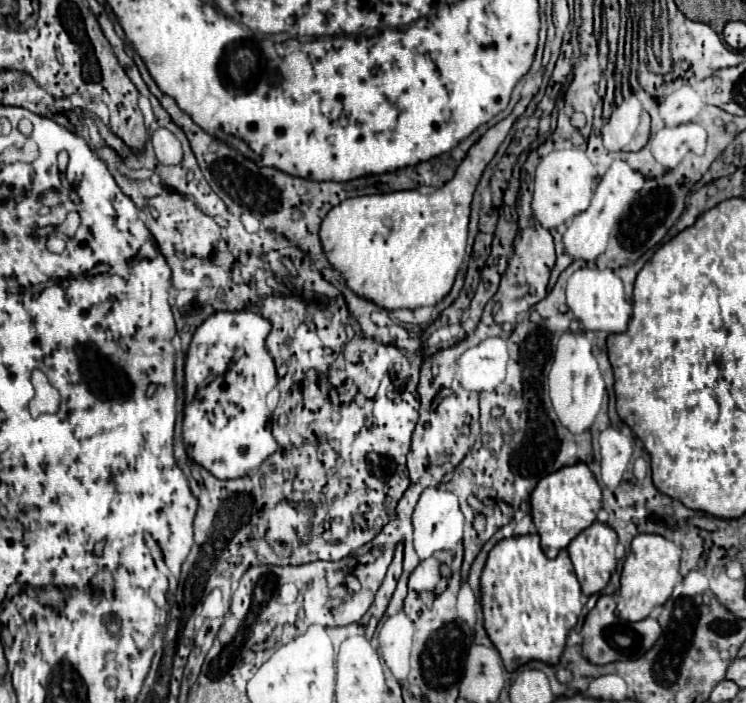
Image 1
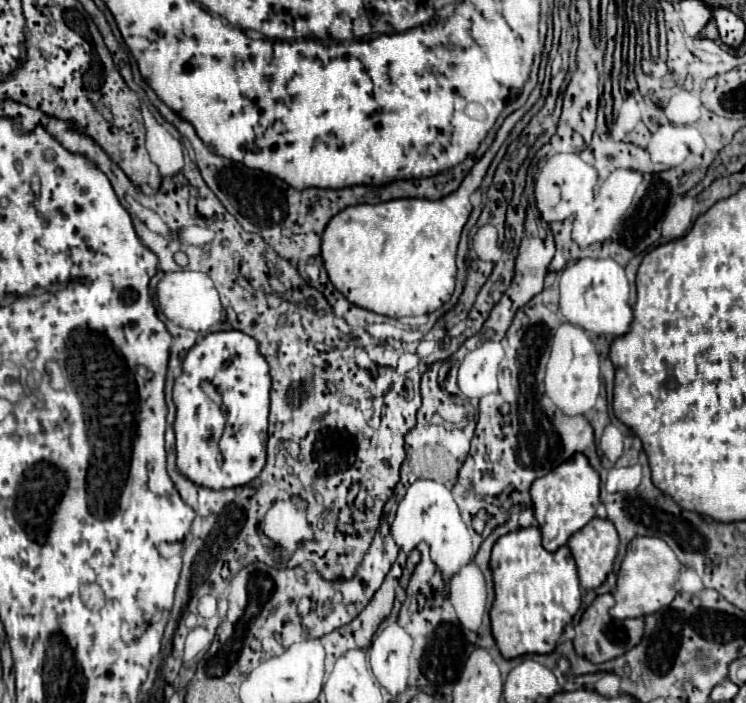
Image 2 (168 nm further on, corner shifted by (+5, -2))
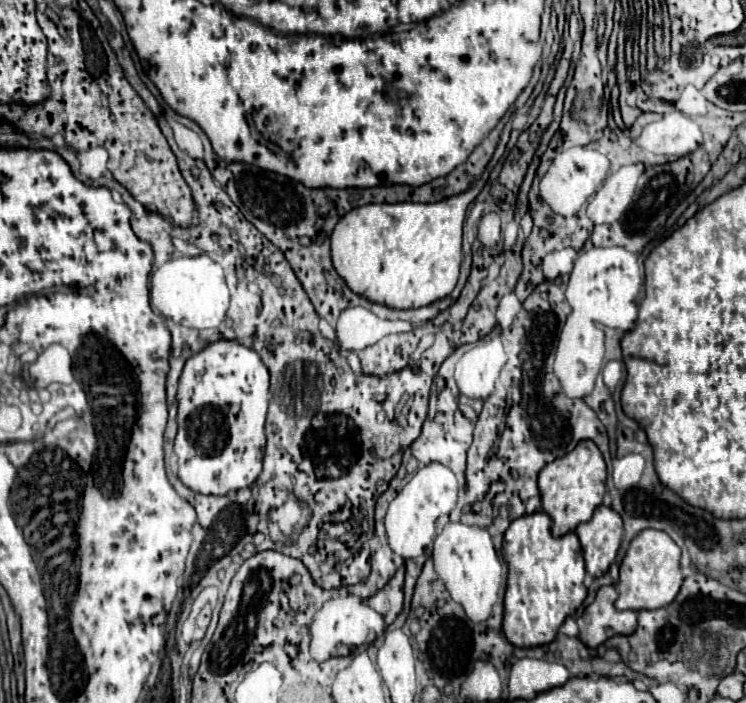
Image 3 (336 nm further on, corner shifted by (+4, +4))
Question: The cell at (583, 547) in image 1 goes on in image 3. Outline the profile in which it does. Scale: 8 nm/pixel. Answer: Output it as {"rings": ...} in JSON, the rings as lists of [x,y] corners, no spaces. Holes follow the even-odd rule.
{"rings":[[[600,505],[592,519],[576,527],[590,577],[602,577],[614,563],[622,541],[622,519],[614,509]]]}

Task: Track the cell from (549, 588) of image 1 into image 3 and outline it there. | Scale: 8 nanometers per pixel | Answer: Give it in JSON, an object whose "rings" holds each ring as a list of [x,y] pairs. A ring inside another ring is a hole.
{"rings":[[[544,511],[514,519],[504,533],[502,555],[508,565],[502,631],[514,647],[552,643],[560,625],[586,597],[584,557],[576,533],[552,537],[550,517]]]}

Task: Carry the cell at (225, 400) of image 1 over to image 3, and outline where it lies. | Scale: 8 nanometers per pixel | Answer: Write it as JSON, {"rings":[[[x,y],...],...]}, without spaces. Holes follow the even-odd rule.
{"rings":[[[220,339],[192,355],[178,381],[178,435],[174,451],[178,455],[180,481],[204,495],[226,495],[230,489],[250,487],[262,471],[264,455],[264,421],[270,401],[270,373],[260,355],[236,339]]]}

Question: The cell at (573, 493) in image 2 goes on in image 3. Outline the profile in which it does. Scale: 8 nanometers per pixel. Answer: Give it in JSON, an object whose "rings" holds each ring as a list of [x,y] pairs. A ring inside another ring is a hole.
{"rings":[[[580,441],[578,447],[568,455],[552,461],[550,465],[546,465],[546,469],[542,469],[542,473],[538,475],[538,489],[542,509],[552,519],[552,535],[562,537],[574,531],[580,523],[592,517],[594,509],[602,503],[602,497],[606,493],[606,463],[602,459],[602,453],[592,441]]]}

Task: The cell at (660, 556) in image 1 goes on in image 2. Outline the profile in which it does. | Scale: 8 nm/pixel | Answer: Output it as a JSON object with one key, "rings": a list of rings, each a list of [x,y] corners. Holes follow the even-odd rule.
{"rings":[[[637,537],[629,543],[627,555],[621,563],[619,575],[617,575],[617,589],[613,593],[615,607],[609,611],[613,619],[629,619],[629,617],[645,617],[651,615],[663,607],[667,607],[677,591],[673,589],[673,583],[679,577],[681,563],[673,549],[657,537]]]}

